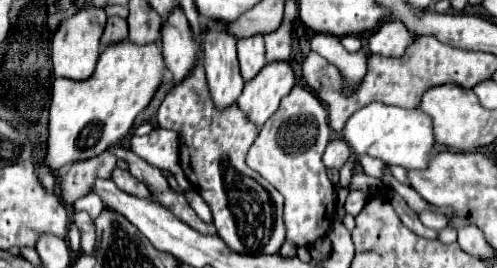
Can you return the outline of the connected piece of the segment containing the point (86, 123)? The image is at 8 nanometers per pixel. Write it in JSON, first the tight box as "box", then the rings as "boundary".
{"box":[44,42,164,170],"boundary":[[[120,42],[100,54],[92,78],[84,82],[56,78],[48,112],[44,164],[50,170],[58,170],[64,164],[94,158],[120,142],[130,132],[136,116],[156,94],[164,68],[160,46],[132,46],[132,42]]]}

